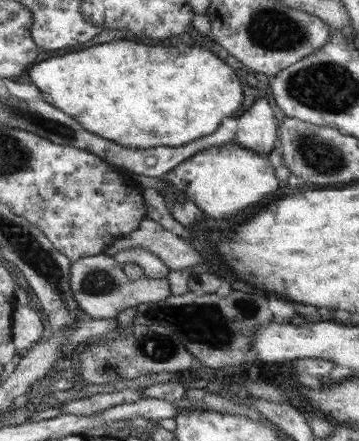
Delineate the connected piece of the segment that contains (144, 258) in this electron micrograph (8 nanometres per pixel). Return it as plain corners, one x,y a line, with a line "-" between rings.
143,247
119,251
114,258
121,266
125,263
137,264
143,269
145,276
150,279
164,279
171,270
171,267
160,256

